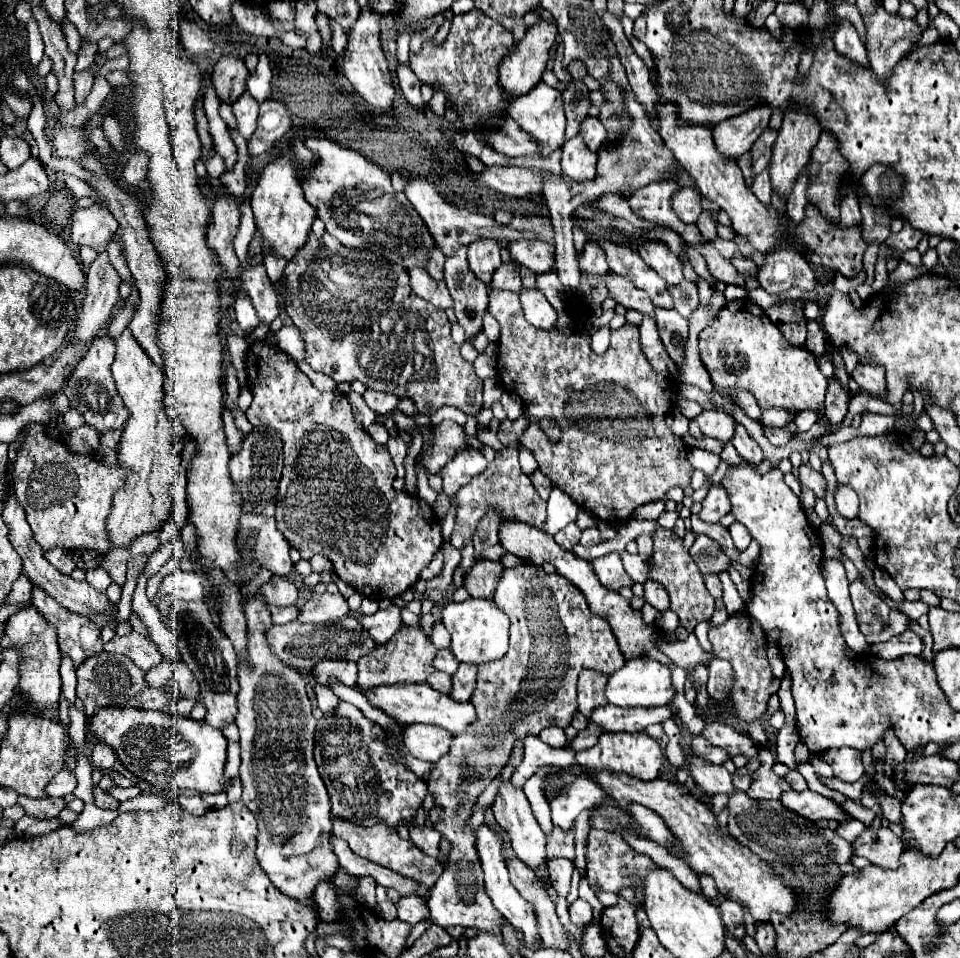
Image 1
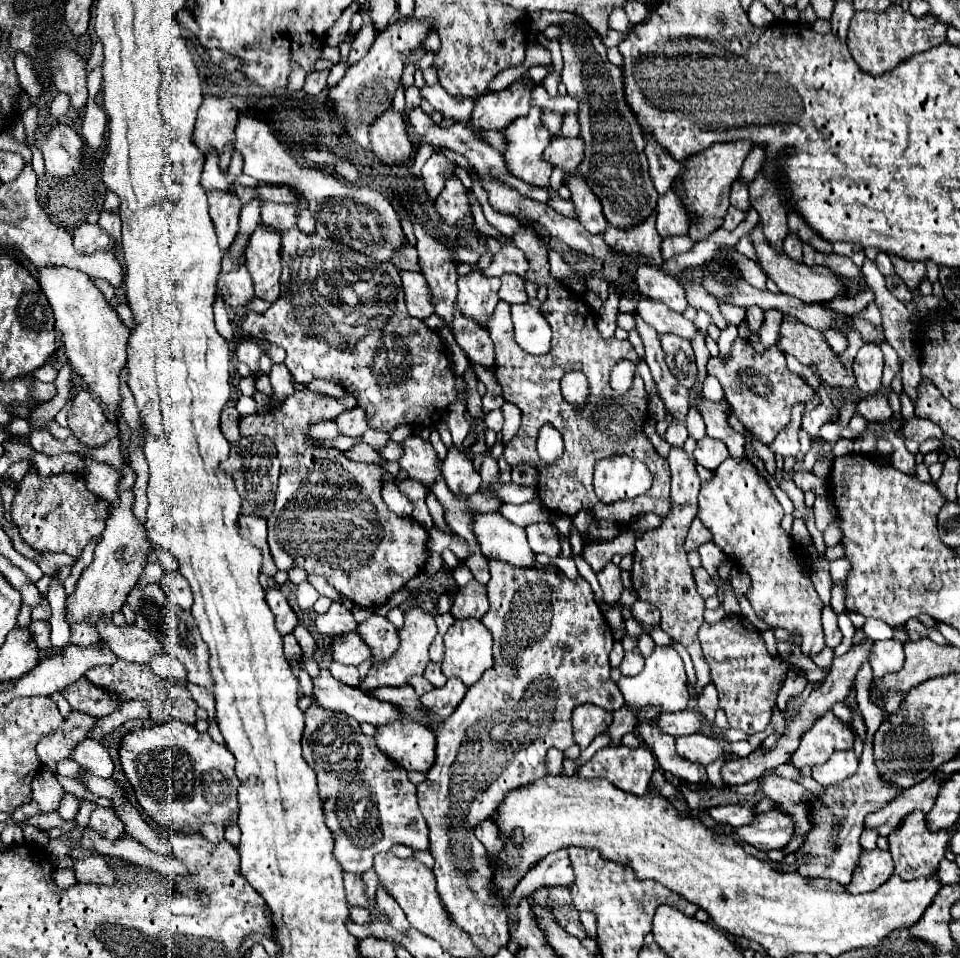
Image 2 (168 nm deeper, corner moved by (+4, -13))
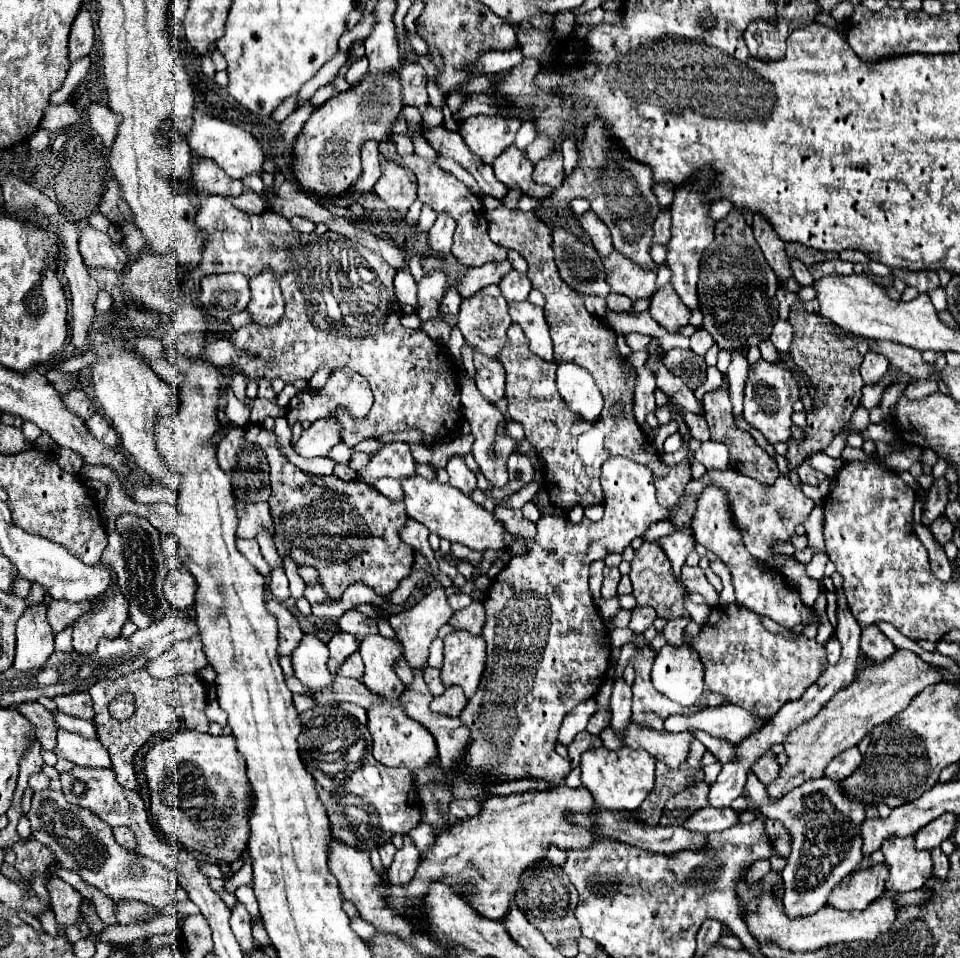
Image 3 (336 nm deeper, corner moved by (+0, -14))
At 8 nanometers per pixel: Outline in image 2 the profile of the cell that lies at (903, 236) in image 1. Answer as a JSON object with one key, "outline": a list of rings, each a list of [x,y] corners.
{"outline":[[[891,258],[895,274],[905,282],[909,292],[915,292],[923,280],[927,280],[927,268],[923,262],[903,262],[903,258]]]}

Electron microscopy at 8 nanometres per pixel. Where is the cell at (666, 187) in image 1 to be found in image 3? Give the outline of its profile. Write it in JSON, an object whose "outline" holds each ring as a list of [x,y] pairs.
{"outline":[[[611,251],[607,259],[603,259],[603,265],[611,291],[623,293],[631,301],[637,301],[639,297],[647,299],[655,293],[657,271],[647,271],[647,267],[635,267],[631,259],[619,255],[617,251]]]}

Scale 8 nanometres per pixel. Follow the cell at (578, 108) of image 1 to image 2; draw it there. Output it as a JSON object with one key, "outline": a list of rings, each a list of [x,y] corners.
{"outline":[[[543,110],[541,114],[541,120],[543,120],[543,126],[551,132],[551,134],[557,134],[559,128],[561,128],[561,122],[563,122],[563,116],[557,114],[557,112],[549,112],[549,110]]]}

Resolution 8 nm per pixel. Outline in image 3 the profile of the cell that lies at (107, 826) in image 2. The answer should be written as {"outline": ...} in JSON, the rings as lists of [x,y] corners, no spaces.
{"outline":[[[113,827],[113,835],[115,835],[115,841],[125,847],[125,849],[133,849],[135,847],[135,835],[131,833],[129,827]]]}

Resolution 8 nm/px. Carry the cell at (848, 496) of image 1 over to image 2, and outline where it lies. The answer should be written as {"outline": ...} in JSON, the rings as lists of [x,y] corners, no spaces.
{"outline":[[[831,522],[831,524],[827,526],[827,530],[825,530],[825,534],[823,534],[823,540],[825,540],[825,546],[827,546],[827,548],[839,544],[839,540],[841,540],[841,530],[839,530],[837,522]]]}

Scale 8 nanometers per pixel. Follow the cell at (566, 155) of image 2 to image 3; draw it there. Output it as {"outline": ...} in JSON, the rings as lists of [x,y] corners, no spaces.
{"outline":[[[553,151],[551,155],[547,155],[545,159],[541,159],[535,165],[535,171],[533,171],[533,181],[535,183],[559,187],[563,183],[563,179],[565,179],[565,169],[563,169],[561,151]]]}

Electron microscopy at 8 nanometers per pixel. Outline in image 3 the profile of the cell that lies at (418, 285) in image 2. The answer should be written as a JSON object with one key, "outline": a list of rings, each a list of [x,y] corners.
{"outline":[[[399,271],[395,275],[395,295],[405,315],[413,315],[417,303],[417,283],[409,271]]]}

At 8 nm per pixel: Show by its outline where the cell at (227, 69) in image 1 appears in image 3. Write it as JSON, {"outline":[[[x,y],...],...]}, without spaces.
{"outline":[[[193,159],[193,181],[195,191],[201,195],[239,195],[243,191],[241,179],[231,179],[211,159]]]}

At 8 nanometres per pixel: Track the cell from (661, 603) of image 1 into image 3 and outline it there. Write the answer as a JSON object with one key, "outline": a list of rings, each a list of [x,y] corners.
{"outline":[[[635,607],[629,629],[635,633],[645,633],[645,629],[651,627],[655,619],[657,619],[657,615],[655,615],[655,611],[651,611],[651,607]]]}

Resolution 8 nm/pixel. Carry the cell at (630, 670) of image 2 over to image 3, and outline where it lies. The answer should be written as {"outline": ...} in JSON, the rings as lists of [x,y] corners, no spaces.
{"outline":[[[623,675],[615,677],[613,681],[613,693],[611,693],[611,729],[615,733],[621,733],[623,727],[627,727],[627,721],[631,721],[631,687],[625,683]]]}

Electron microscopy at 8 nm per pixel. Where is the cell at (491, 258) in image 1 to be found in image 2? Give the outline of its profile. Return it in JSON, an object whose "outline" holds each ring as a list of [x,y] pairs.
{"outline":[[[475,270],[469,276],[459,278],[459,294],[457,294],[459,312],[481,326],[487,326],[499,302],[497,296],[499,286],[501,286],[499,278],[483,278],[481,270]]]}

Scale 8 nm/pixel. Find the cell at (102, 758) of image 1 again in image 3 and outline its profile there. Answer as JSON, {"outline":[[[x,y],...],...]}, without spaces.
{"outline":[[[59,729],[57,733],[55,755],[81,767],[109,767],[111,769],[111,757],[107,755],[107,749],[103,749],[97,739],[83,739],[81,735],[69,733],[65,729]]]}

